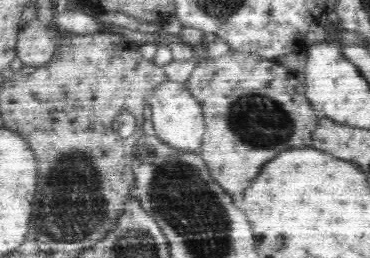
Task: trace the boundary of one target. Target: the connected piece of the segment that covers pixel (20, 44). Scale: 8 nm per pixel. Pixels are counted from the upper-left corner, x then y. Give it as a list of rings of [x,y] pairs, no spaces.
[[[32,21],[21,28],[17,44],[16,55],[23,64],[37,66],[47,64],[54,56],[58,39],[54,27],[45,27]]]

